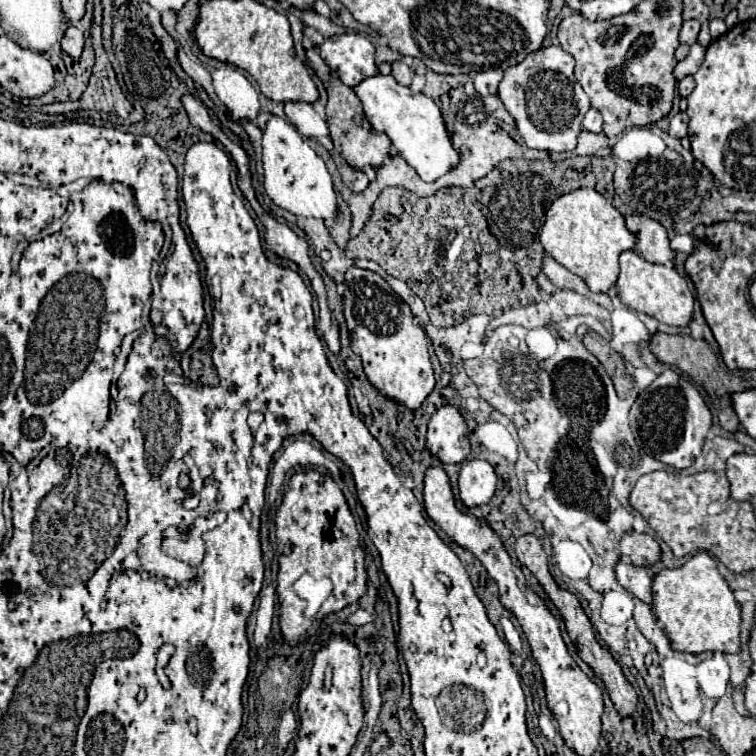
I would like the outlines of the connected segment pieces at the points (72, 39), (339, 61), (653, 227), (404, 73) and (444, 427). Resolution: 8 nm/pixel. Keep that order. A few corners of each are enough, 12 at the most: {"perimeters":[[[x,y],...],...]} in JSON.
{"perimeters":[[[70,26],[62,38],[62,50],[70,58],[78,58],[84,48],[84,36]],[[360,34],[326,38],[322,60],[354,88],[378,74],[374,44]],[[626,216],[636,252],[670,264],[666,228],[644,216]],[[402,60],[392,64],[398,84],[410,86],[414,70]],[[458,408],[432,414],[426,446],[444,464],[470,454]]]}

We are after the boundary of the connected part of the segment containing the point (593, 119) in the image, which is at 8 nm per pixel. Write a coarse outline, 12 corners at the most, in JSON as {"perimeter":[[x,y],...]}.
{"perimeter":[[590,108],[584,130],[602,132],[602,116],[596,108]]}

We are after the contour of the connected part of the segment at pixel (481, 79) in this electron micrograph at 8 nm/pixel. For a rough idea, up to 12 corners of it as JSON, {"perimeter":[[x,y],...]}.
{"perimeter":[[486,70],[474,76],[474,88],[482,96],[496,94],[502,72]]}

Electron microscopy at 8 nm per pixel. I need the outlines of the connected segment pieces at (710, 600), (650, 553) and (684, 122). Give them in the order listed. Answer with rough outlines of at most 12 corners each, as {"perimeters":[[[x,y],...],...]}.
{"perimeters":[[[708,552],[652,582],[678,652],[740,652],[740,604]],[[624,534],[620,552],[636,566],[660,560],[648,534]],[[678,112],[670,120],[670,136],[684,138],[688,134],[688,116]]]}

